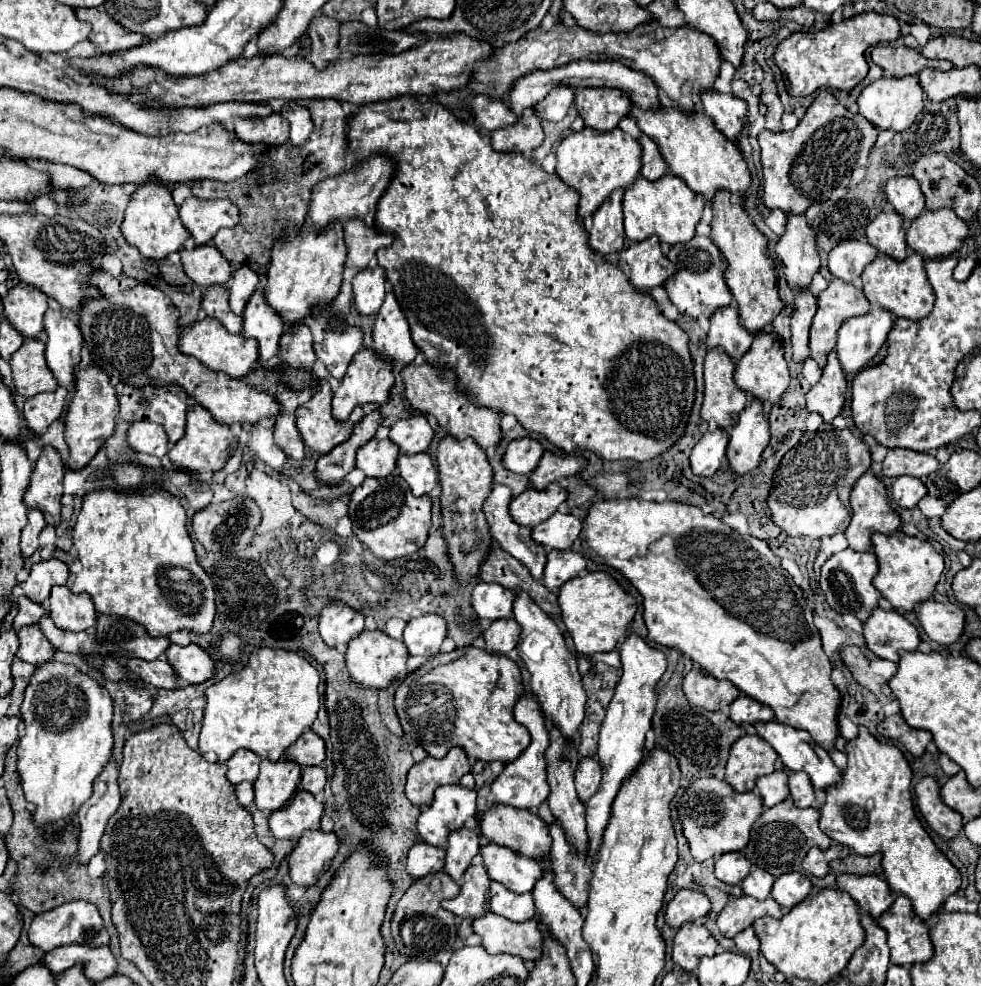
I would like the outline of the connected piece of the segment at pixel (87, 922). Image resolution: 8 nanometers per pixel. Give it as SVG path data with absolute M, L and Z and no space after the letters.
M70 901L52 911L36 915L28 929L28 937L30 937L30 943L42 951L52 951L54 947L64 947L64 945L72 945L72 943L88 945L88 947L110 945L110 935L106 931L102 915L100 915L98 907L88 901Z

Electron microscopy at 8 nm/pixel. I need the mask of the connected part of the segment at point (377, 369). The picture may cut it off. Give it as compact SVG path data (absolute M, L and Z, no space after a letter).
M360 349L354 355L354 359L350 361L344 379L340 381L340 389L332 397L332 415L334 415L334 419L346 421L356 405L366 405L366 403L384 405L388 401L388 395L390 395L392 387L394 387L392 363L378 357L378 353L374 349Z

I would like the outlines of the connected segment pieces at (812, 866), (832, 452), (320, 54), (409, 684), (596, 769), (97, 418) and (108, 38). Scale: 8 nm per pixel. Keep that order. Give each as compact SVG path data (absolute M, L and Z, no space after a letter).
M812 847L802 863L804 871L808 871L810 875L816 875L816 877L824 877L828 873L828 861L826 861L826 855L824 851L820 851L818 847Z
M824 423L818 431L804 433L800 443L782 457L772 475L772 489L766 499L772 511L772 521L790 537L822 539L844 533L852 515L850 491L860 475L870 469L870 463L868 447L854 437L850 429L840 431Z
M316 15L310 23L308 37L312 41L310 61L316 67L326 67L326 63L340 57L338 51L338 21L328 15Z
M422 615L418 619L410 619L404 629L404 643L408 653L432 659L422 669L410 673L396 689L394 707L402 723L402 729L410 733L412 739L418 745L422 745L432 757L444 757L450 751L450 747L462 747L470 759L502 761L502 763L514 761L530 743L530 733L524 727L518 727L512 715L514 701L524 691L522 673L518 665L508 657L490 655L488 651L476 649L474 645L454 649L452 653L438 653L444 637L446 637L446 621L440 615Z
M592 757L580 759L578 769L574 773L574 783L576 783L576 793L582 803L586 803L586 799L590 799L598 791L600 779L602 779L600 763Z
M90 365L84 371L78 369L76 371L76 391L66 411L66 417L64 417L64 425L66 425L64 439L70 451L66 469L80 471L92 461L96 451L114 433L116 417L118 417L118 397L116 397L114 387L110 385L110 379L100 371L100 367L94 367L94 365Z
M76 9L76 17L92 25L90 41L102 53L128 51L128 49L140 47L144 43L144 39L146 39L142 33L132 33L132 31L124 29L120 23L116 23L102 9Z

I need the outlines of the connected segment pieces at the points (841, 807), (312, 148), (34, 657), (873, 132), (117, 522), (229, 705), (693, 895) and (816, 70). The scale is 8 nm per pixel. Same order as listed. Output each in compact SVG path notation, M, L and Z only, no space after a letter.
M864 725L858 729L858 737L846 743L848 767L842 779L826 789L820 827L830 839L848 845L858 855L882 853L882 867L890 889L906 895L920 919L928 919L940 909L946 897L960 889L960 873L938 851L916 817L912 803L912 769L904 753L894 745L876 741Z
M318 99L310 101L308 109L312 113L314 131L310 133L306 145L296 147L288 141L282 147L272 147L266 155L262 155L262 167L242 179L230 183L202 179L192 183L194 197L202 195L210 195L214 199L224 197L230 199L240 211L238 225L234 229L218 231L214 237L214 245L222 251L222 255L230 263L240 263L240 265L270 263L272 245L284 233L284 229L290 225L292 227L304 225L314 185L346 169L346 135L344 135L346 115L340 103L334 99Z
M38 625L22 627L18 631L18 639L20 639L20 649L16 655L18 655L18 659L24 659L28 663L42 665L42 663L50 661L56 653L54 645L46 639L46 635L42 633L42 629Z
M820 91L796 129L782 133L762 131L758 135L766 209L800 215L810 205L826 201L834 187L848 187L850 171L866 165L876 137L878 129L870 127L862 115L850 113L828 91Z
M114 487L94 489L84 495L72 539L82 563L82 571L76 575L72 589L74 593L88 593L98 613L130 617L136 623L142 623L154 637L170 635L180 629L196 633L210 631L216 613L214 587L206 571L196 561L194 545L186 531L186 511L178 497L168 491L138 491L124 495Z
M272 647L256 649L242 671L230 673L222 681L206 689L206 709L204 709L202 731L200 731L200 751L214 751L220 761L228 761L238 749L250 749L262 759L270 759L270 761L282 759L284 751L306 729L312 727L318 715L320 709L318 681L320 681L318 671L298 653L272 649Z
M682 889L666 907L666 923L674 929L682 927L688 921L696 921L710 911L710 899L692 889Z
M860 13L840 23L830 23L822 31L792 33L776 47L776 65L784 73L788 93L794 97L808 97L818 89L854 89L868 75L866 49L876 43L896 41L900 27L896 17L878 13Z

